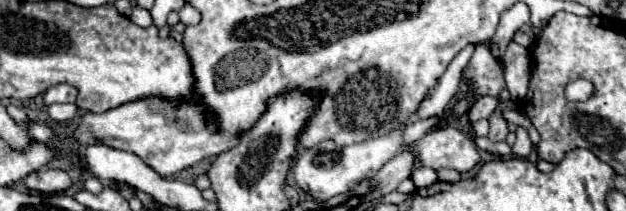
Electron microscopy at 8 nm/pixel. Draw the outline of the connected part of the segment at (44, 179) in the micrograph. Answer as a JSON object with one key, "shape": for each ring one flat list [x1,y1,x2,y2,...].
{"shape":[[43,168,39,172,29,174,23,180,23,184,25,184,25,188,35,190,39,194,59,194,59,192,65,192,67,188,71,188,71,178,63,170]]}

